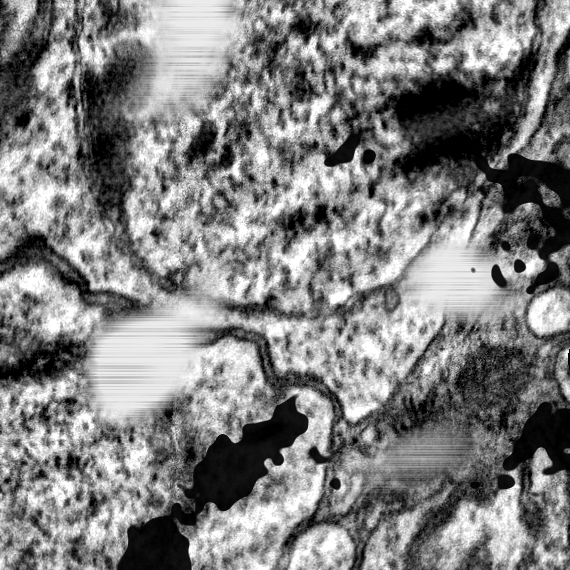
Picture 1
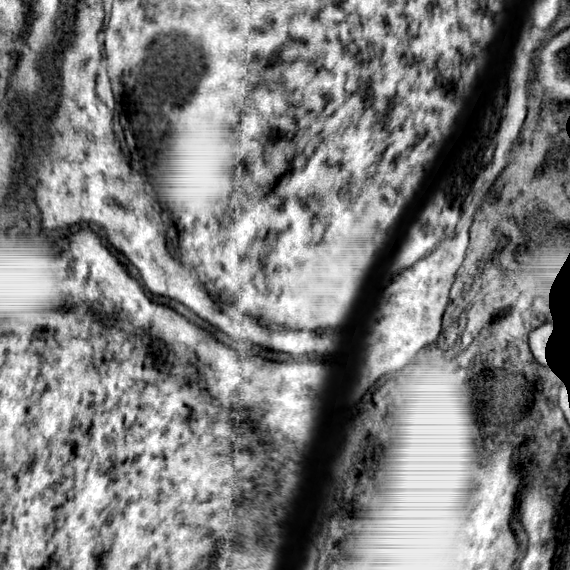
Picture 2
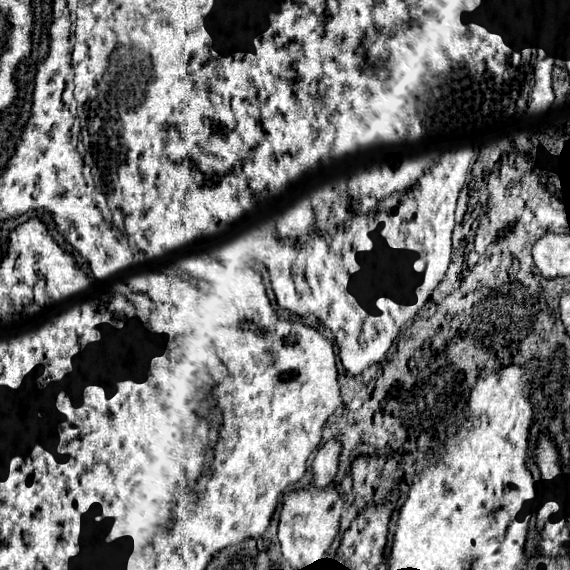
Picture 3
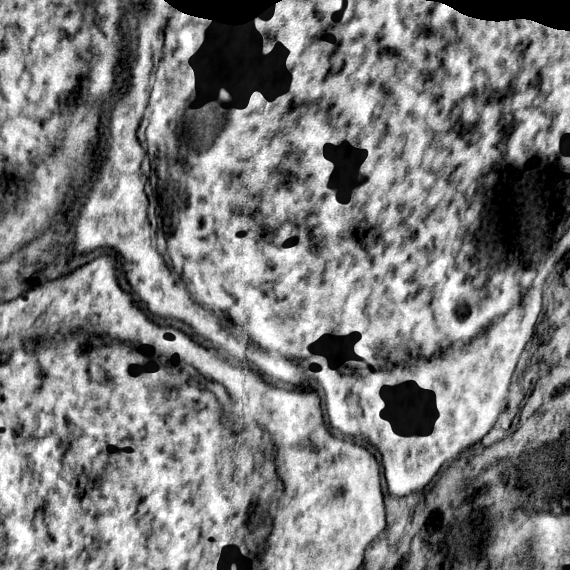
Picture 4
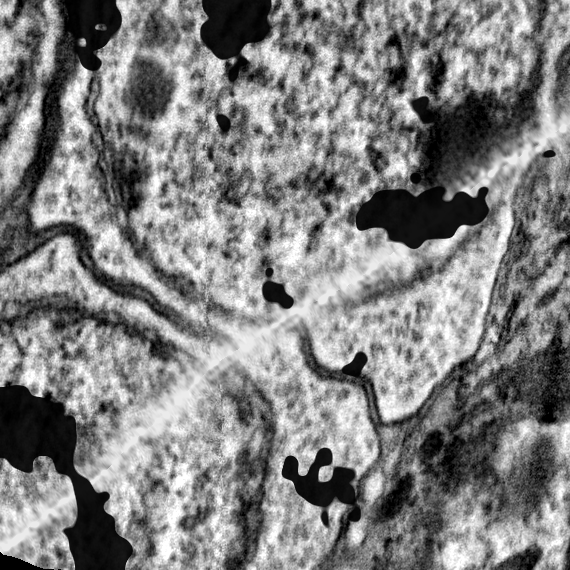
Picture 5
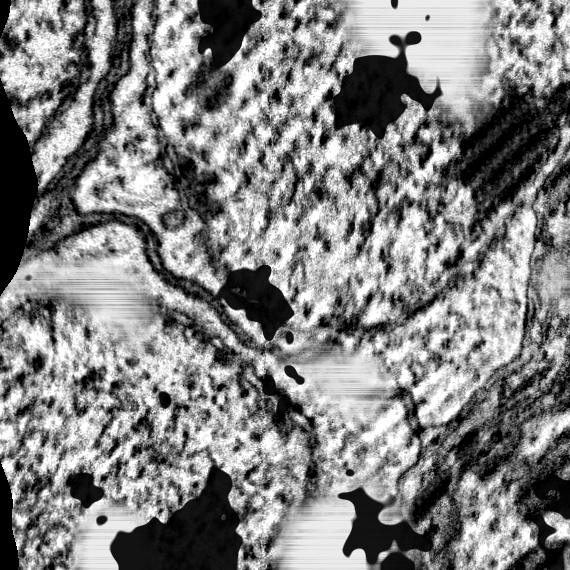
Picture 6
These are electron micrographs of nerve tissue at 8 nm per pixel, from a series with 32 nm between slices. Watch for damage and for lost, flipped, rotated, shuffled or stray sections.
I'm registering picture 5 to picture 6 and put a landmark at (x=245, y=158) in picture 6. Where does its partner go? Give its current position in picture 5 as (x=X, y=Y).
(x=174, y=158)

